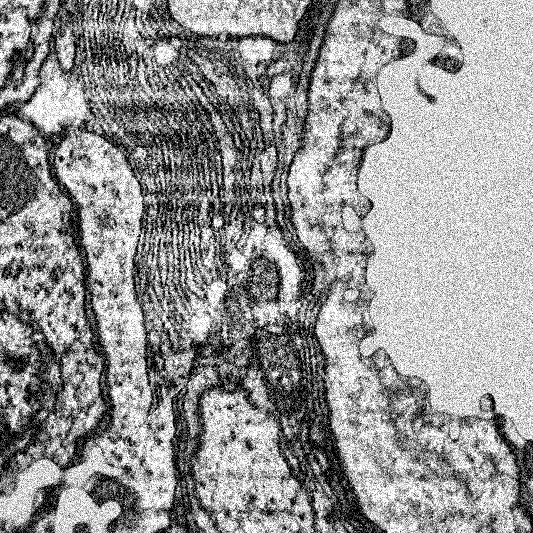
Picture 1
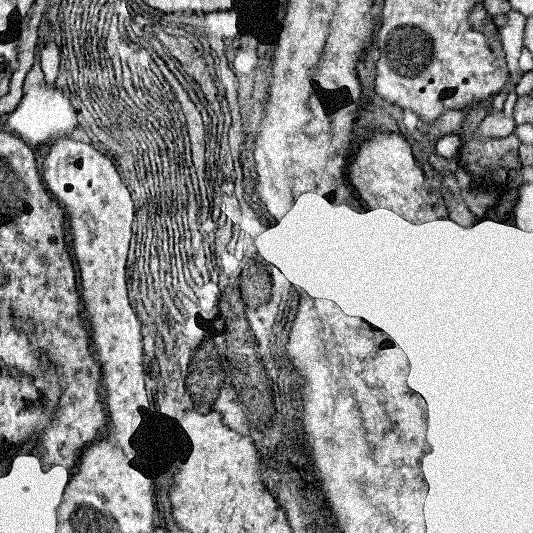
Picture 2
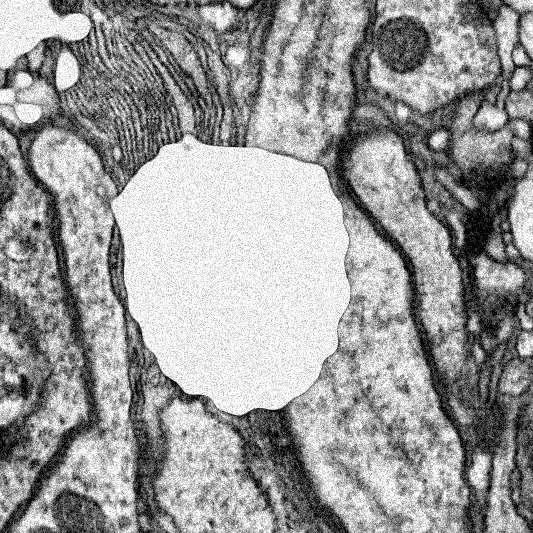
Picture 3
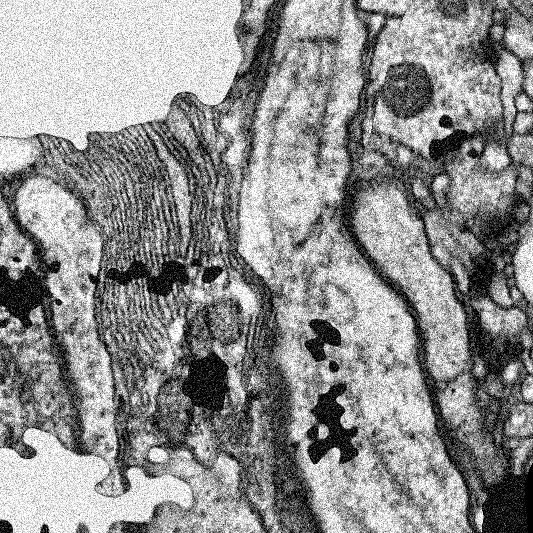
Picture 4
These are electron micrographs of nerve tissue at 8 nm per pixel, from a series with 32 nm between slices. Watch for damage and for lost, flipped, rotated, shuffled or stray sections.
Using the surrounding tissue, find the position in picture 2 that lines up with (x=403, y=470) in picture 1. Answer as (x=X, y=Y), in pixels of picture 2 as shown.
(x=378, y=486)

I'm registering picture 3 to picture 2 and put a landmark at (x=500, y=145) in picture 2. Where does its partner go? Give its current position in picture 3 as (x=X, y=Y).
(x=492, y=139)

